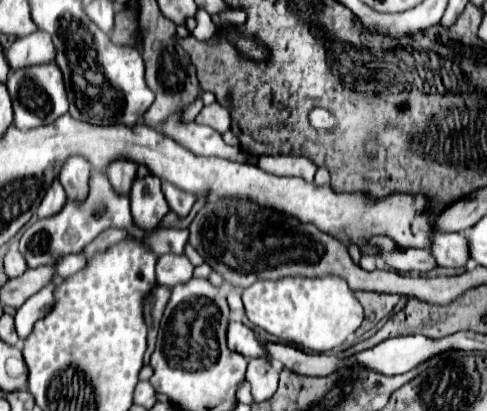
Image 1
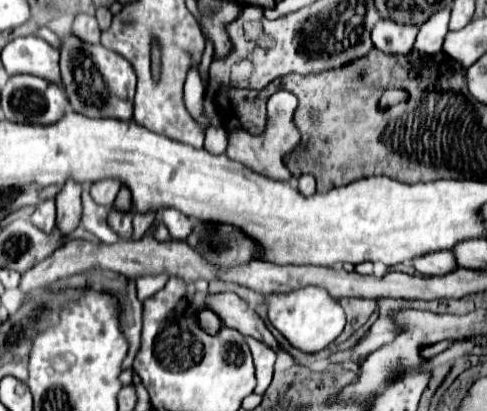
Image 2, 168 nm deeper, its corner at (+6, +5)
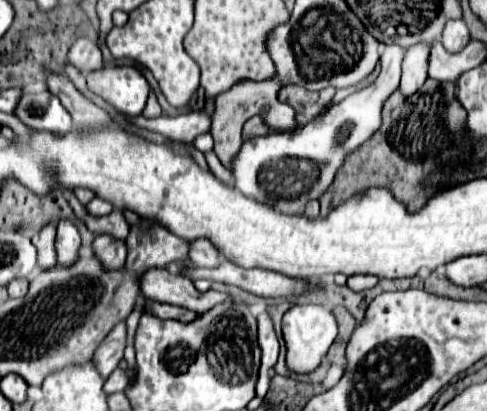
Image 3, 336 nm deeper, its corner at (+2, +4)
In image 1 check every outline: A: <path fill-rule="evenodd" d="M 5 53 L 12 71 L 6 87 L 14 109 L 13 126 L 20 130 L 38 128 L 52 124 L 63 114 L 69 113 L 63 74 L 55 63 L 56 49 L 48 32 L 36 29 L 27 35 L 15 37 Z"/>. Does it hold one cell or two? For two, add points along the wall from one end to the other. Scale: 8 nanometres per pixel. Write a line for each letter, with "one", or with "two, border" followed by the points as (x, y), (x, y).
A: two, border (54, 61), (26, 64), (23, 67), (17, 67), (12, 72)

